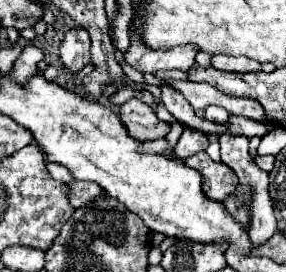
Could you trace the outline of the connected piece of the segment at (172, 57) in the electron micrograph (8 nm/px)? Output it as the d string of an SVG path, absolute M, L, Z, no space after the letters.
M132 33L132 43L126 53L126 63L130 63L140 73L156 73L162 69L186 71L194 65L198 53L196 45L182 45L172 49L150 49L138 35Z

